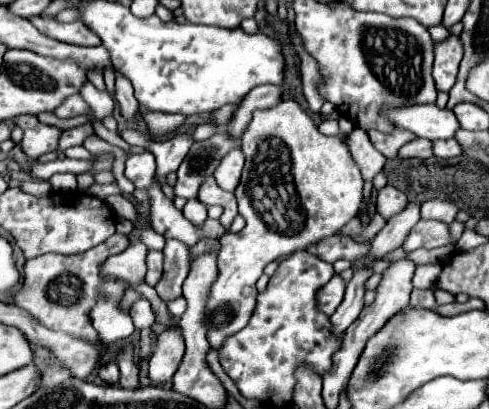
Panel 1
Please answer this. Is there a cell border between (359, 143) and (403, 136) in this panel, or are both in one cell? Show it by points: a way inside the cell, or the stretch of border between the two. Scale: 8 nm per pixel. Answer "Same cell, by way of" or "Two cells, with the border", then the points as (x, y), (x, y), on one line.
Two cells, with the border (368, 132), (372, 145), (374, 145), (376, 149), (379, 149), (380, 153), (383, 153), (387, 158)

